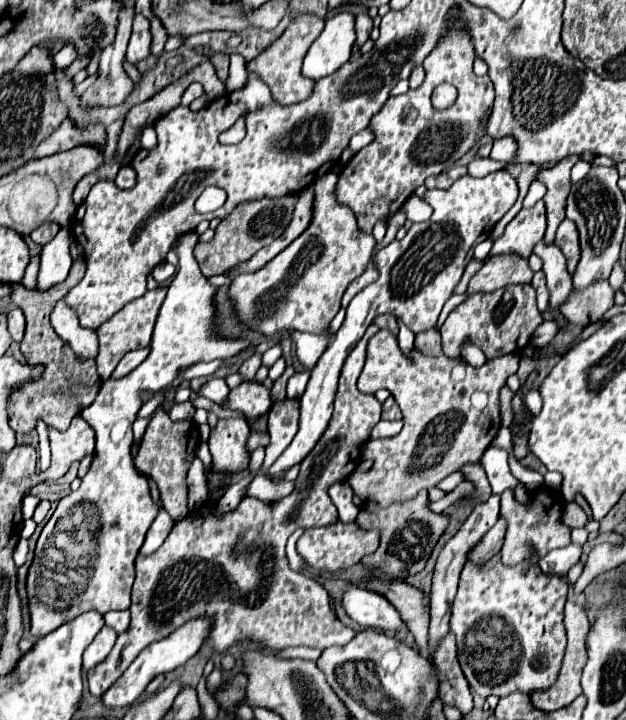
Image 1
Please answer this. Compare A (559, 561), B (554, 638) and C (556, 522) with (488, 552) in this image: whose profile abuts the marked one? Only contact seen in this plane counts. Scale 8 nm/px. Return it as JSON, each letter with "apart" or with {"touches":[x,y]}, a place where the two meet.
{"A":"apart","B":{"touches":[482,564]},"C":{"touches":[504,534]}}

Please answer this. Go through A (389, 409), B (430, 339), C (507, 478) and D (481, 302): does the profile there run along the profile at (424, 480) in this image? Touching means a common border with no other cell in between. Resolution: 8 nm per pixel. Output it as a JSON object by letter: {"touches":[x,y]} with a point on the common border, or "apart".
{"A":{"touches":[398,405]},"B":{"touches":[426,354]},"C":{"touches":[483,453]},"D":{"touches":[504,354]}}

